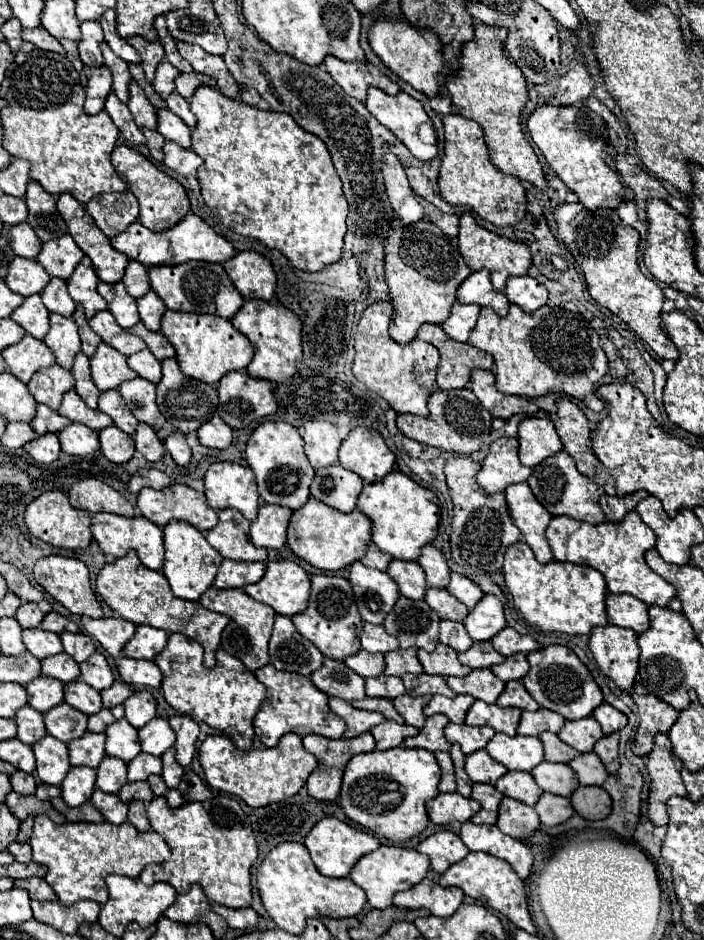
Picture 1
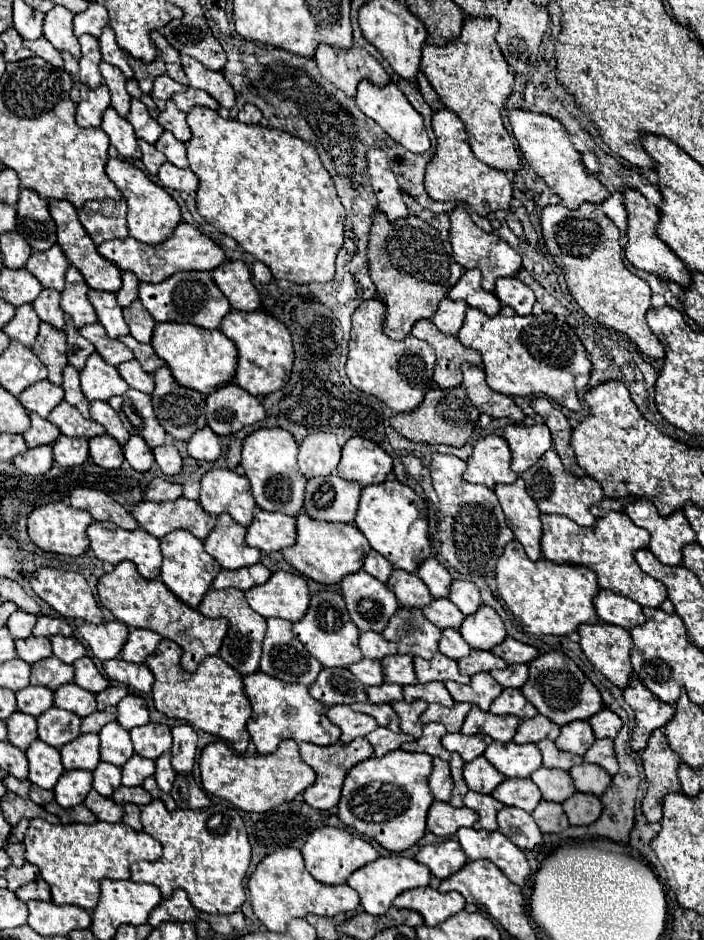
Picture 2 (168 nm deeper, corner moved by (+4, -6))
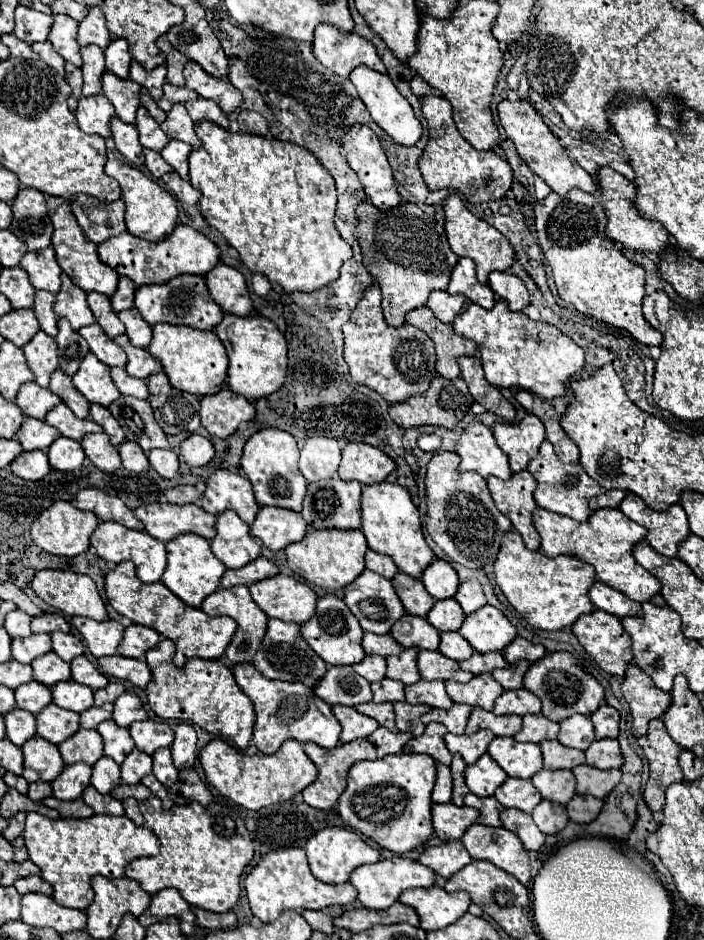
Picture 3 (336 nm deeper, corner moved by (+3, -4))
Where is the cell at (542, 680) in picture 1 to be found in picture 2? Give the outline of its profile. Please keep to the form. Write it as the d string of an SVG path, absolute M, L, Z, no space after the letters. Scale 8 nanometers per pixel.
M546 652L538 658L534 658L530 664L530 678L528 682L520 688L524 698L536 706L536 710L544 716L548 716L554 724L564 726L574 720L588 720L596 712L604 708L600 692L596 686L584 676L584 672L576 666L574 660L570 660L564 652Z

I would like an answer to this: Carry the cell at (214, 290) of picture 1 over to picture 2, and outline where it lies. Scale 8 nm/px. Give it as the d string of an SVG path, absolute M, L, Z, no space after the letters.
M176 272L174 276L158 284L140 282L138 294L142 304L154 316L156 322L188 322L188 324L214 330L220 326L222 318L230 310L230 302L220 292L210 272Z

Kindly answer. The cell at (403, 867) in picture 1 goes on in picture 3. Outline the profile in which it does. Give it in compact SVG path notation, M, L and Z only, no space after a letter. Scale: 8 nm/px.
M393 856L393 858L383 858L377 864L365 864L357 870L353 870L349 882L357 888L357 892L359 892L357 900L365 908L385 910L393 902L397 902L401 892L405 892L409 888L429 888L429 886L433 886L435 884L435 872L429 870L427 866L423 866L417 860L405 858L405 856Z

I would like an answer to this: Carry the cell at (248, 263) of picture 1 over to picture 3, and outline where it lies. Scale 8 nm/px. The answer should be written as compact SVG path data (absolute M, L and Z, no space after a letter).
M217 264L205 274L205 282L211 298L221 306L223 312L235 316L249 316L253 312L245 278L239 270L225 264Z

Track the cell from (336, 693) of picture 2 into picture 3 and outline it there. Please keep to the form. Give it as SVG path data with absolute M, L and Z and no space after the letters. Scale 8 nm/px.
M333 666L327 670L325 678L313 688L315 694L335 706L335 704L345 704L345 706L357 706L361 702L371 700L371 688L365 678L353 672L349 666Z

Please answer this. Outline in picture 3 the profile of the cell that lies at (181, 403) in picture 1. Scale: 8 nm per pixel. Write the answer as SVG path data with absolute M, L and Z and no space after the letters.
M153 374L147 378L149 404L155 412L157 424L165 434L193 434L199 430L199 398L187 392L179 392L167 382L167 376Z

